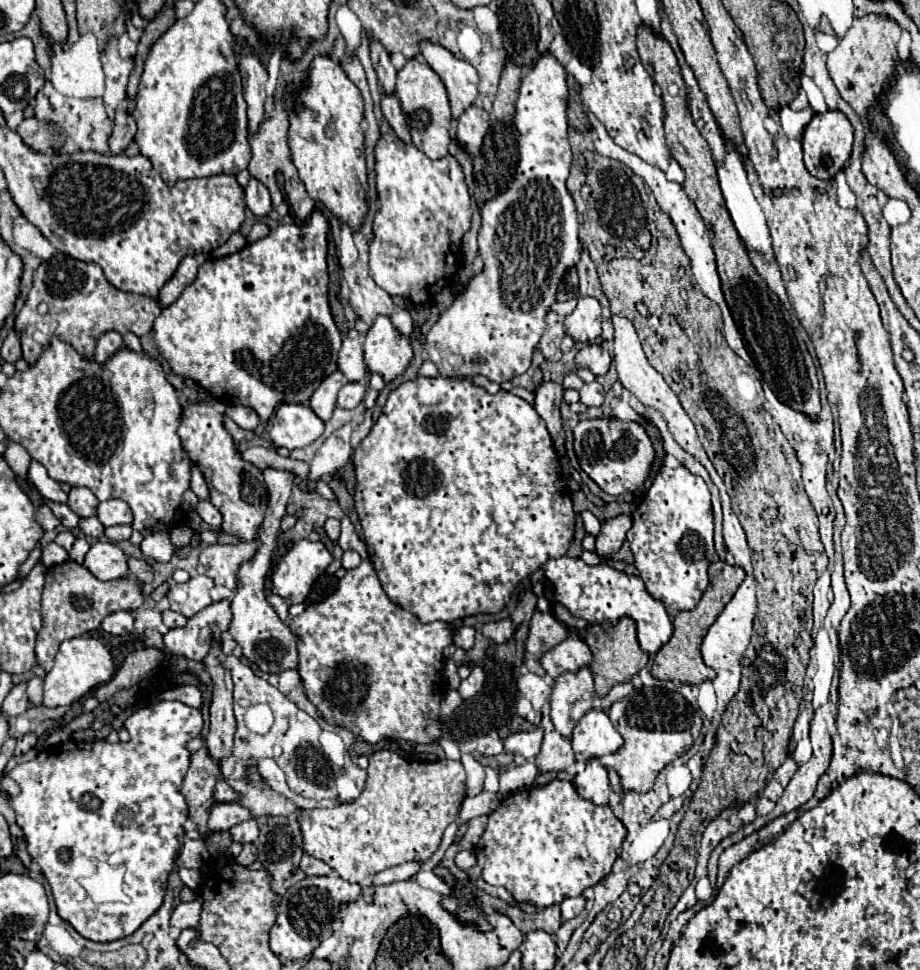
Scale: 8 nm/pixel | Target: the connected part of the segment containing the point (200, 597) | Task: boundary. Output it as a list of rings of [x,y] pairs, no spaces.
[[[193,574],[189,582],[171,586],[171,590],[167,592],[171,610],[183,614],[185,618],[193,618],[197,612],[201,612],[213,602],[209,594],[211,588],[213,580],[209,580],[203,574]]]

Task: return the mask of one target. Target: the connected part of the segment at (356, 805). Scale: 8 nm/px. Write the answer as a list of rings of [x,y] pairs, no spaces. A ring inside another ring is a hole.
[[[383,750],[369,758],[367,782],[361,796],[349,804],[335,808],[313,808],[301,810],[299,824],[303,832],[305,852],[327,862],[339,876],[351,884],[361,884],[367,876],[381,870],[393,868],[405,862],[425,864],[441,844],[445,828],[457,820],[461,802],[465,798],[465,768],[461,762],[437,760],[437,762],[415,762],[405,760],[395,752]]]

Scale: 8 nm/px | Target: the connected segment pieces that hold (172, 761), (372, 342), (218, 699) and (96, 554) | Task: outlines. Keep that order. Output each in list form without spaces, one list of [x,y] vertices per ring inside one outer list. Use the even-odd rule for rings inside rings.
[[[161,700],[161,702],[153,702],[153,704],[137,710],[133,716],[129,716],[129,720],[127,720],[127,730],[131,734],[129,744],[109,744],[105,740],[98,740],[91,744],[68,741],[43,750],[31,762],[17,764],[17,784],[21,788],[35,788],[33,796],[41,796],[45,806],[53,804],[53,808],[59,808],[59,810],[53,810],[53,808],[49,810],[49,808],[41,808],[41,804],[37,804],[37,808],[25,808],[25,800],[17,800],[17,796],[15,796],[15,800],[13,800],[13,796],[7,798],[9,806],[17,814],[17,826],[25,834],[25,842],[27,842],[27,850],[29,850],[31,858],[41,866],[47,882],[51,884],[59,916],[63,920],[67,920],[81,936],[95,940],[95,942],[111,942],[111,940],[125,938],[125,936],[133,934],[161,906],[165,890],[167,890],[167,876],[175,866],[175,858],[179,854],[179,846],[185,836],[183,824],[187,820],[187,802],[181,794],[181,782],[187,774],[189,758],[191,758],[191,752],[185,748],[185,742],[199,736],[201,726],[203,726],[203,718],[201,718],[199,708],[189,708],[187,704],[181,704],[179,700]]]
[[[379,316],[373,322],[365,336],[363,350],[367,368],[385,382],[401,376],[413,358],[409,338],[401,336],[387,316]]]
[[[221,644],[213,646],[209,654],[203,658],[203,664],[213,680],[213,696],[209,706],[209,734],[205,738],[205,744],[215,760],[221,760],[231,752],[233,734],[235,734],[233,682],[229,672],[217,662],[219,652],[221,652]]]
[[[97,542],[85,554],[83,566],[99,580],[115,580],[129,576],[127,556],[113,542]]]

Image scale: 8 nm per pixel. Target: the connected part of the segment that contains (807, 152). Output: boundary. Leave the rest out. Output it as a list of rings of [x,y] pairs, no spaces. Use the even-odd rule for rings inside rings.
[[[827,110],[823,114],[815,114],[811,118],[811,122],[805,126],[803,136],[801,136],[801,144],[803,144],[803,158],[805,158],[805,166],[807,170],[821,180],[829,180],[833,178],[849,160],[851,156],[851,146],[853,146],[853,126],[847,120],[847,116],[843,112],[837,110]]]

